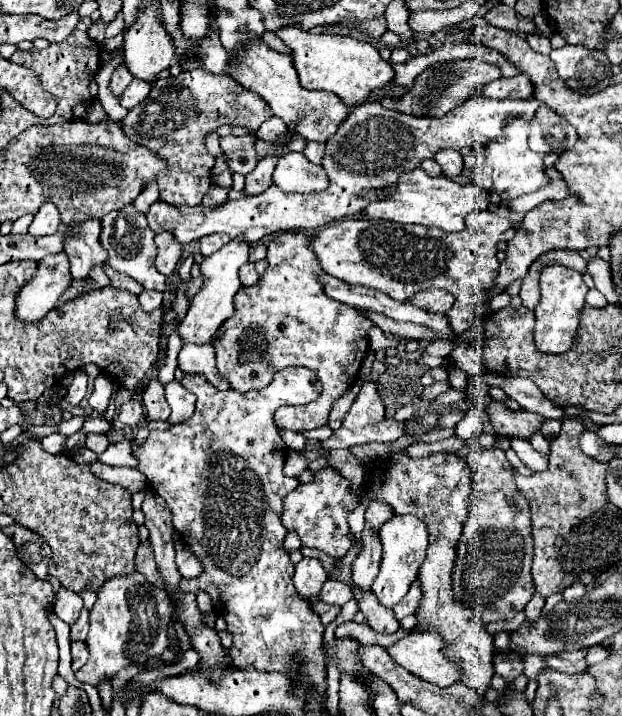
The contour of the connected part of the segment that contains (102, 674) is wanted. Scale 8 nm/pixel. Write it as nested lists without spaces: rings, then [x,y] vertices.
[[[140,573],[112,577],[106,581],[98,591],[94,609],[90,611],[90,633],[86,637],[90,659],[76,671],[76,679],[98,687],[104,681],[110,681],[118,671],[134,665],[136,661],[132,657],[138,657],[138,663],[144,663],[150,657],[162,655],[170,643],[166,625],[172,611],[170,597],[162,589],[152,587]]]

